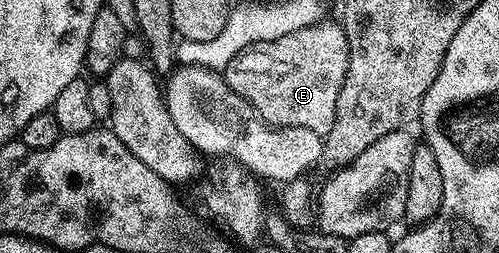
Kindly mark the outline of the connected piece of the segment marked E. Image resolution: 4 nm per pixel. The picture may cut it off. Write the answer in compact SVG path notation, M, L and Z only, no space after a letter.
M321 21L311 27L281 36L278 40L260 41L245 48L223 71L228 86L243 95L256 107L264 121L278 128L301 127L301 117L335 117L339 91L346 77L347 65L333 65L333 61L349 61L346 31L340 22L333 29L321 29Z

